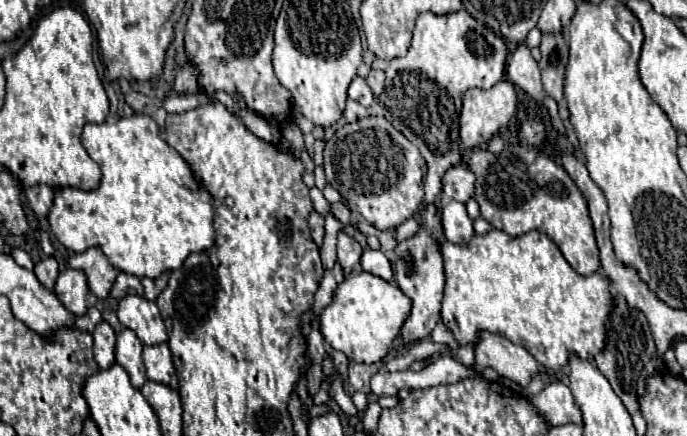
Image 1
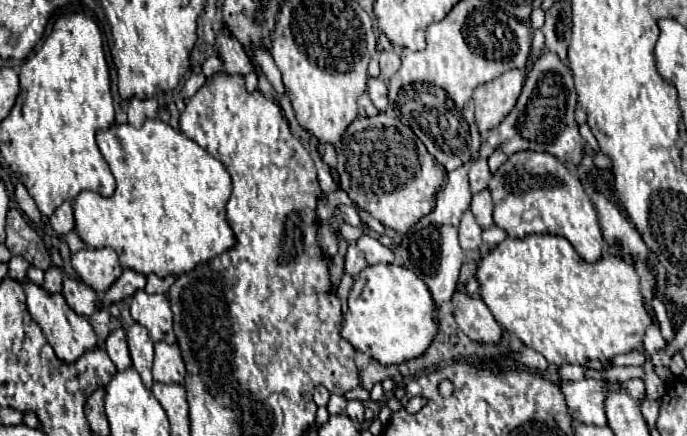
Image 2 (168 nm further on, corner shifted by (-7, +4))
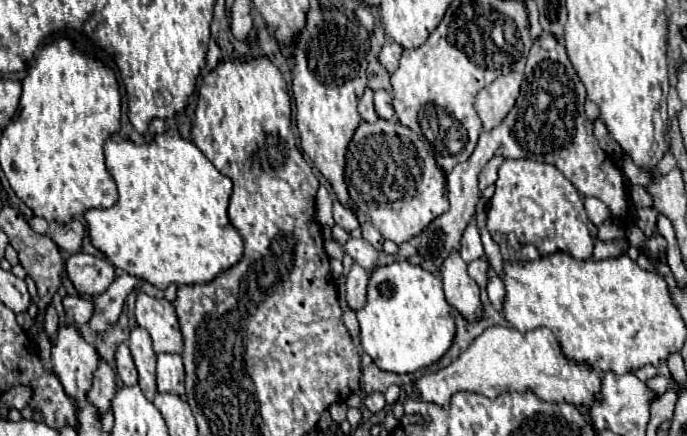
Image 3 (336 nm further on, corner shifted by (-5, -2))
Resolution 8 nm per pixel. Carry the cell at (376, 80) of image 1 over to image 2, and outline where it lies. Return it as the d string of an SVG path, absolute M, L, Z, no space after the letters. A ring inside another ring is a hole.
M383 50L383 52L379 52L379 64L381 64L383 80L389 80L397 72L401 60L399 60L399 54L395 50Z

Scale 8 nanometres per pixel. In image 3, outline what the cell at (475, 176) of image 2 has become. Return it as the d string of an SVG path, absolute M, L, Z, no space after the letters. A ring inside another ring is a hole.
M493 158L493 160L481 170L481 174L479 174L479 188L481 188L481 190L485 190L487 186L495 184L495 180L497 180L497 168L501 166L501 162L503 162L503 158Z

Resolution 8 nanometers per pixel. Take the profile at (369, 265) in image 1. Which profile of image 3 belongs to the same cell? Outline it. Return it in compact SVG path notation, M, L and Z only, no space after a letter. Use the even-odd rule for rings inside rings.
M351 238L345 246L341 246L343 252L347 252L357 264L361 264L365 270L375 270L377 268L377 258L379 252L363 238Z

